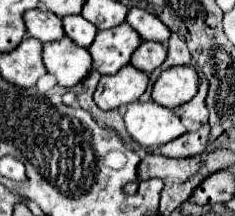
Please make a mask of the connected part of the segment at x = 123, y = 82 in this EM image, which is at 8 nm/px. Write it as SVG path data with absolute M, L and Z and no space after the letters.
M124 66L118 74L102 76L96 88L96 104L102 110L114 110L122 104L136 102L148 86L148 74L134 66Z

